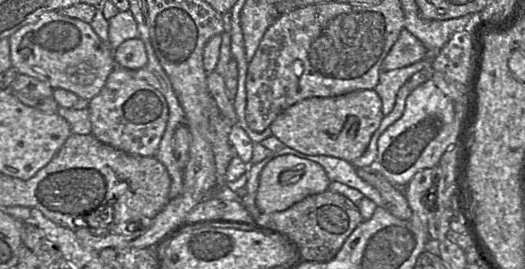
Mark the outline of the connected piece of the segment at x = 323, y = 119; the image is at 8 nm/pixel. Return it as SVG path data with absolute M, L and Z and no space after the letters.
M361 89L338 96L303 99L282 111L269 129L286 147L303 154L327 155L352 162L366 151L384 116L376 91Z

